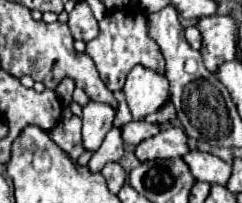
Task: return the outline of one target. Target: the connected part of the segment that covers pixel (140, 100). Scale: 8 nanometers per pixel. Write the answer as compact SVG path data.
M137 65L127 75L123 93L133 119L143 121L147 115L155 113L163 107L163 103L167 103L169 81L165 79L165 75Z

